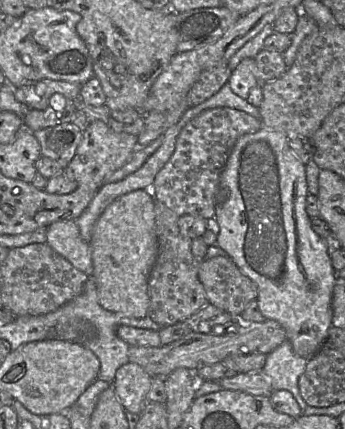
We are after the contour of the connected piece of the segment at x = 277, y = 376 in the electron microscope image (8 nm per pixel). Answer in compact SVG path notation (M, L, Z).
M286 340L266 355L266 363L260 371L268 378L274 391L289 391L298 403L301 412L306 410L307 404L300 394L298 380L304 373L309 360L297 355L291 343Z

